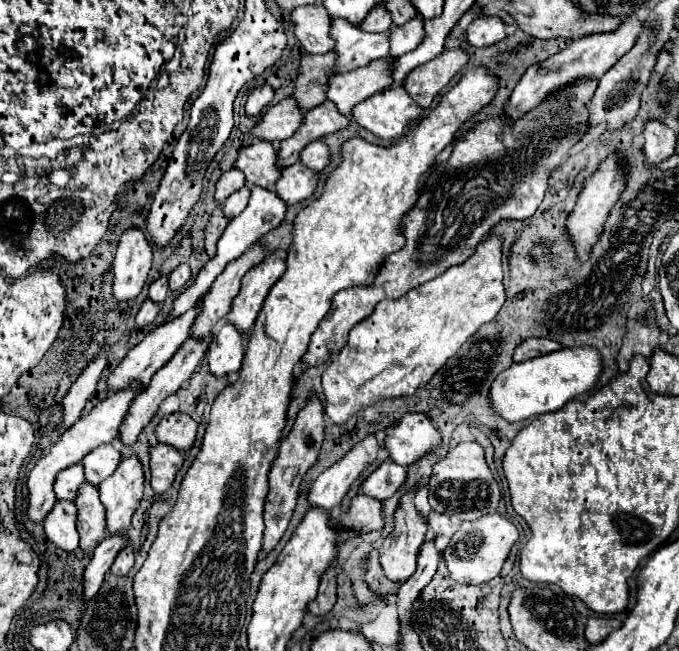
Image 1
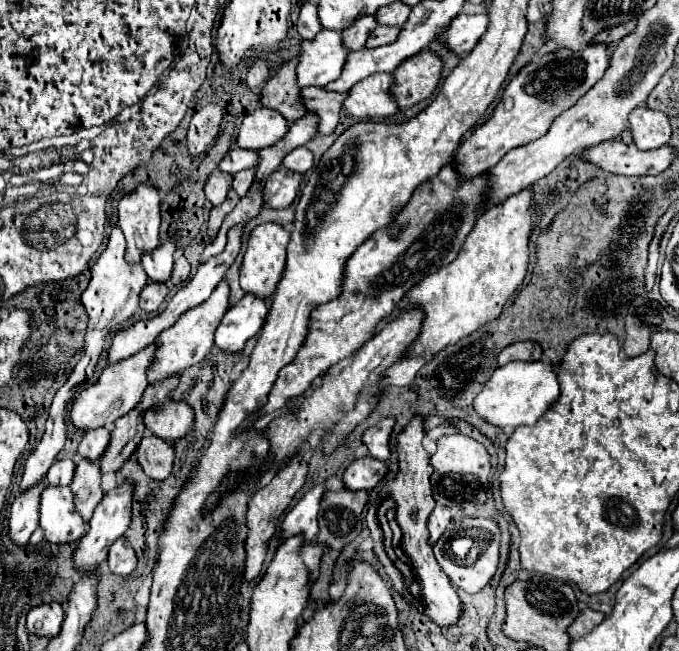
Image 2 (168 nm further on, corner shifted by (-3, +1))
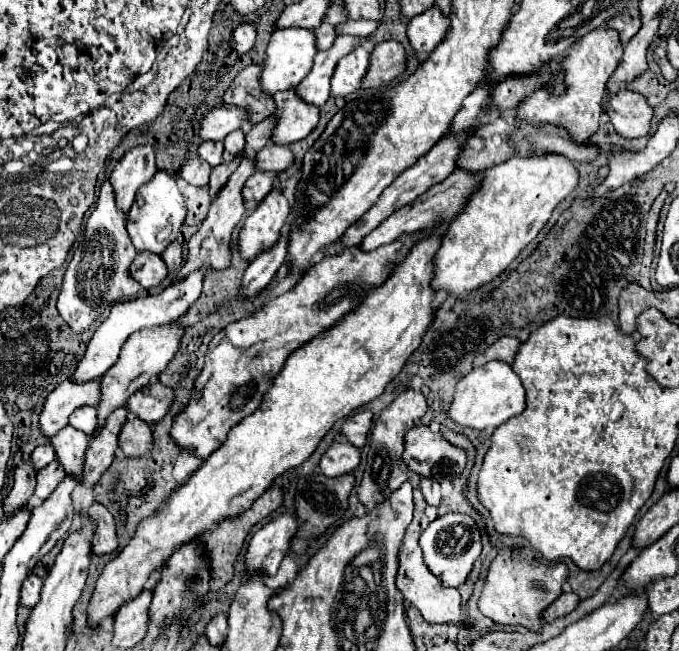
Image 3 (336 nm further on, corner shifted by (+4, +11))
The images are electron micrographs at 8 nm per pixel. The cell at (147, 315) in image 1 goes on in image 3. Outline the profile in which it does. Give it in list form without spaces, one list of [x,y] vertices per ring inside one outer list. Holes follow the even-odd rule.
[[[137,253],[133,265],[131,265],[131,277],[143,287],[153,289],[167,277],[167,267],[159,255],[153,253]]]

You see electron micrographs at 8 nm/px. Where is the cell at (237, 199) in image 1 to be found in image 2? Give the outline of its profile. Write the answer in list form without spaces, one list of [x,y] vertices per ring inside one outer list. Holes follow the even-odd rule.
[[[244,169],[244,171],[240,171],[240,173],[236,173],[236,175],[234,175],[232,187],[236,189],[236,193],[238,193],[240,197],[244,197],[244,195],[246,195],[248,187],[252,185],[252,179],[254,179],[254,169]]]

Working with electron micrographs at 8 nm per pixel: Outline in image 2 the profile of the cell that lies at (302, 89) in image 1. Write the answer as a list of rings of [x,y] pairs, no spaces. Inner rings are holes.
[[[296,59],[286,61],[260,91],[260,103],[278,111],[288,123],[294,123],[306,113],[300,103],[300,89],[296,87],[296,63]]]

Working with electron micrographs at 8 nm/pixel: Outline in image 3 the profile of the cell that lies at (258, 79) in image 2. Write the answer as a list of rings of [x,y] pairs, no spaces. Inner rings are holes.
[[[251,23],[239,25],[239,27],[233,31],[233,39],[235,39],[235,43],[237,43],[237,53],[239,53],[239,55],[249,53],[249,51],[255,47],[255,37],[257,37],[257,33],[255,33],[255,27],[253,27]]]

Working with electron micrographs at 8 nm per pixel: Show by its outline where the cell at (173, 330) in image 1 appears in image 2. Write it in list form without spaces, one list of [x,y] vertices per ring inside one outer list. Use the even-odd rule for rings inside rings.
[[[152,345],[116,363],[116,367],[104,369],[96,383],[82,389],[74,397],[74,403],[68,411],[68,423],[78,431],[88,431],[92,427],[114,423],[118,417],[126,415],[132,407],[136,407],[136,403],[140,401],[140,393],[144,393],[144,389],[148,387],[148,383],[144,383],[144,367],[148,367],[148,355],[152,355]]]

